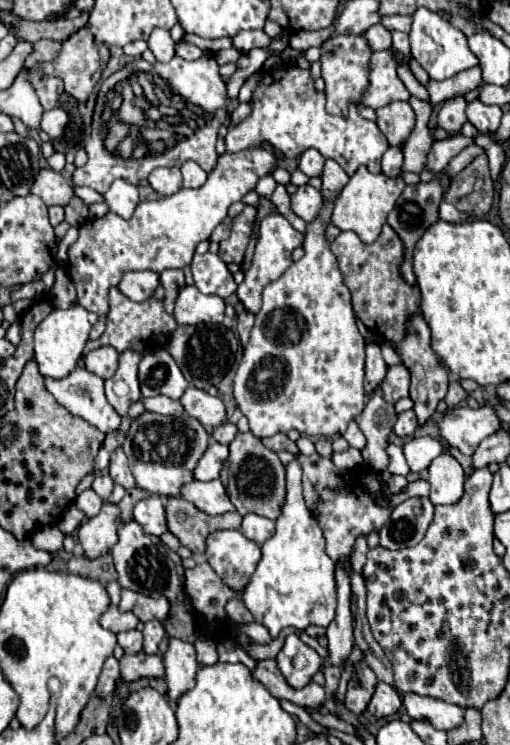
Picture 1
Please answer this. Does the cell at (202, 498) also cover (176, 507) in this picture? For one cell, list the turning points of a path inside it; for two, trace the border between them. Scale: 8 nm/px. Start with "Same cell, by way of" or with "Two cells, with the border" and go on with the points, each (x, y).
Two cells, with the border (179, 496), (193, 503), (197, 509), (207, 513), (207, 515), (224, 515), (236, 510)

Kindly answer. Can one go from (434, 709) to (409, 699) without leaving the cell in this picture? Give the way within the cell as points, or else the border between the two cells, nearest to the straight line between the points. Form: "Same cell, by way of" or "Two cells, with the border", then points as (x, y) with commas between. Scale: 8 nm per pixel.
Same cell, by way of (422, 705)

